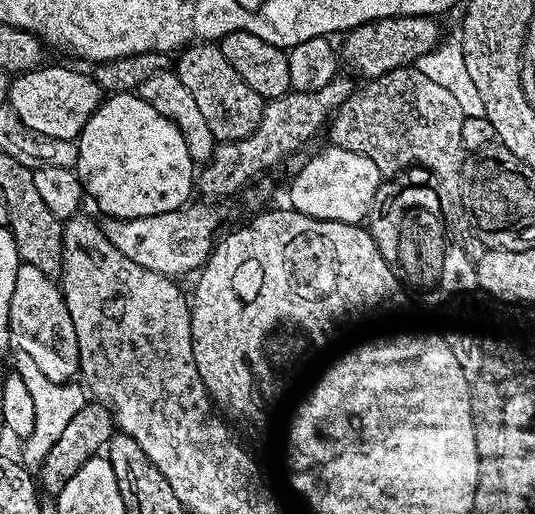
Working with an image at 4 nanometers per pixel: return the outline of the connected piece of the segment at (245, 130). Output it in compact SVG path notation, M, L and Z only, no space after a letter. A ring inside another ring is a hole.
M195 42L183 49L176 60L176 71L180 82L192 93L200 114L208 121L215 141L243 140L260 126L264 101L236 70L232 70L228 58L224 58L221 47L214 42Z

